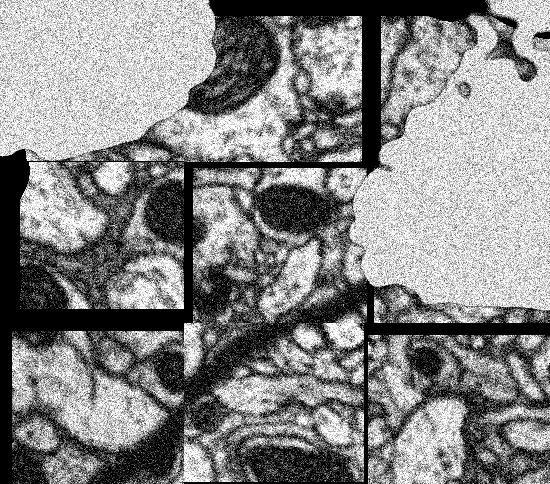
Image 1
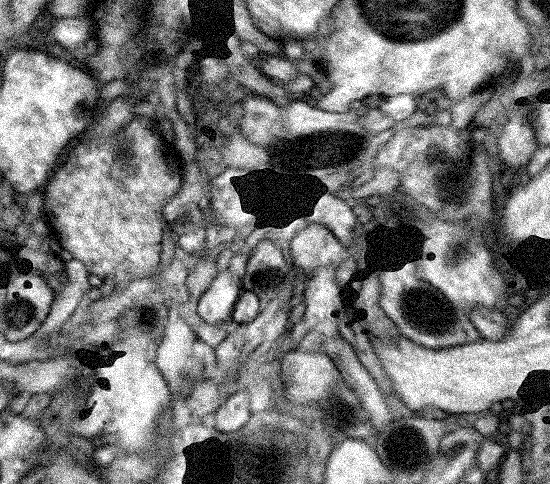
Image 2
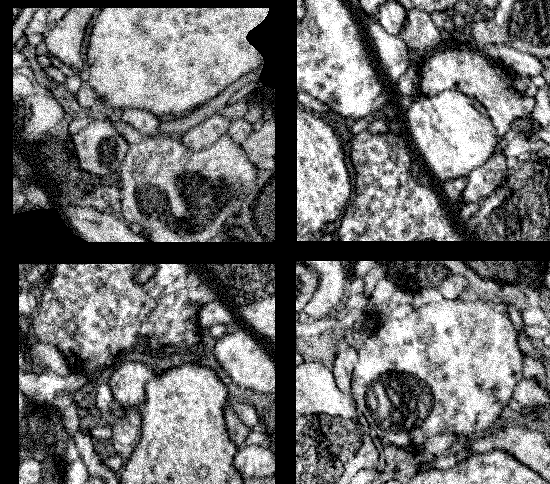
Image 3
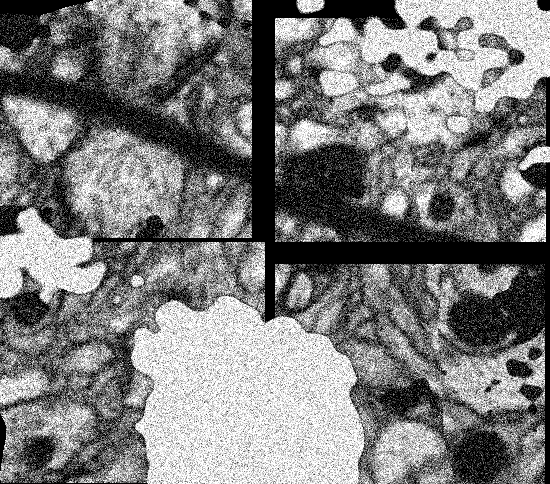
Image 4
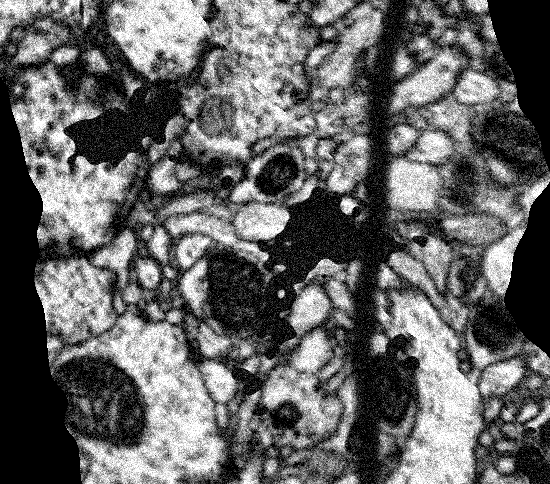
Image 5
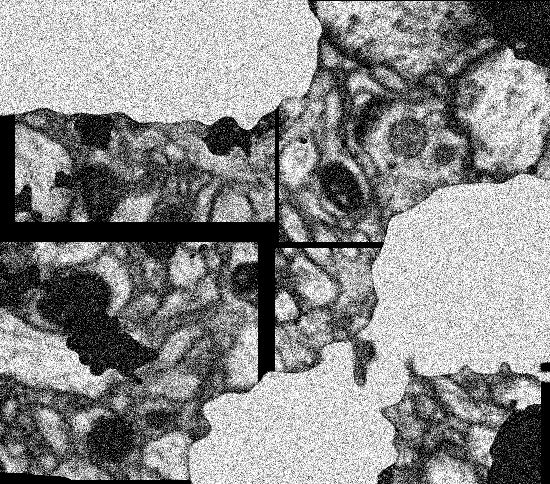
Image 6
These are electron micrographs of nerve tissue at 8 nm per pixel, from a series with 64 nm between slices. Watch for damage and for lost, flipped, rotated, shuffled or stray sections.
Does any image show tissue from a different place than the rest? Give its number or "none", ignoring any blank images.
3

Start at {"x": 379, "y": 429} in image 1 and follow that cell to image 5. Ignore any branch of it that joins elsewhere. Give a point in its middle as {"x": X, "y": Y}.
{"x": 396, "y": 139}

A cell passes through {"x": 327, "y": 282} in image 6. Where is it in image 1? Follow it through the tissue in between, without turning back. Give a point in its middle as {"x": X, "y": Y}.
{"x": 343, "y": 329}

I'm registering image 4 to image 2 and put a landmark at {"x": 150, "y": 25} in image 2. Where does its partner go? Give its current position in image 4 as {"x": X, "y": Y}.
{"x": 150, "y": 59}

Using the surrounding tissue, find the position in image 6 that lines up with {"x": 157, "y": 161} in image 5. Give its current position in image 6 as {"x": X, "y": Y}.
{"x": 377, "y": 76}

